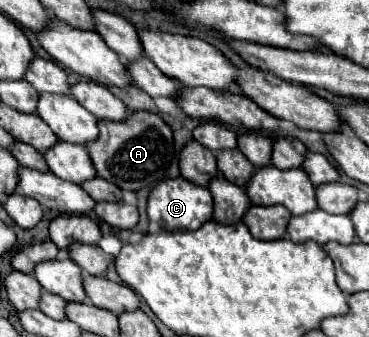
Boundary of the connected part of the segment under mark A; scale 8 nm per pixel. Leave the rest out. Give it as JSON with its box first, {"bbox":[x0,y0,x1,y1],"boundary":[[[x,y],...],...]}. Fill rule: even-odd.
{"bbox":[86,111,174,191],"boundary":[[[136,111],[124,121],[100,119],[98,129],[98,139],[86,145],[98,177],[130,191],[152,187],[166,177],[166,169],[174,159],[174,139],[172,129],[158,115],[150,111]]]}

